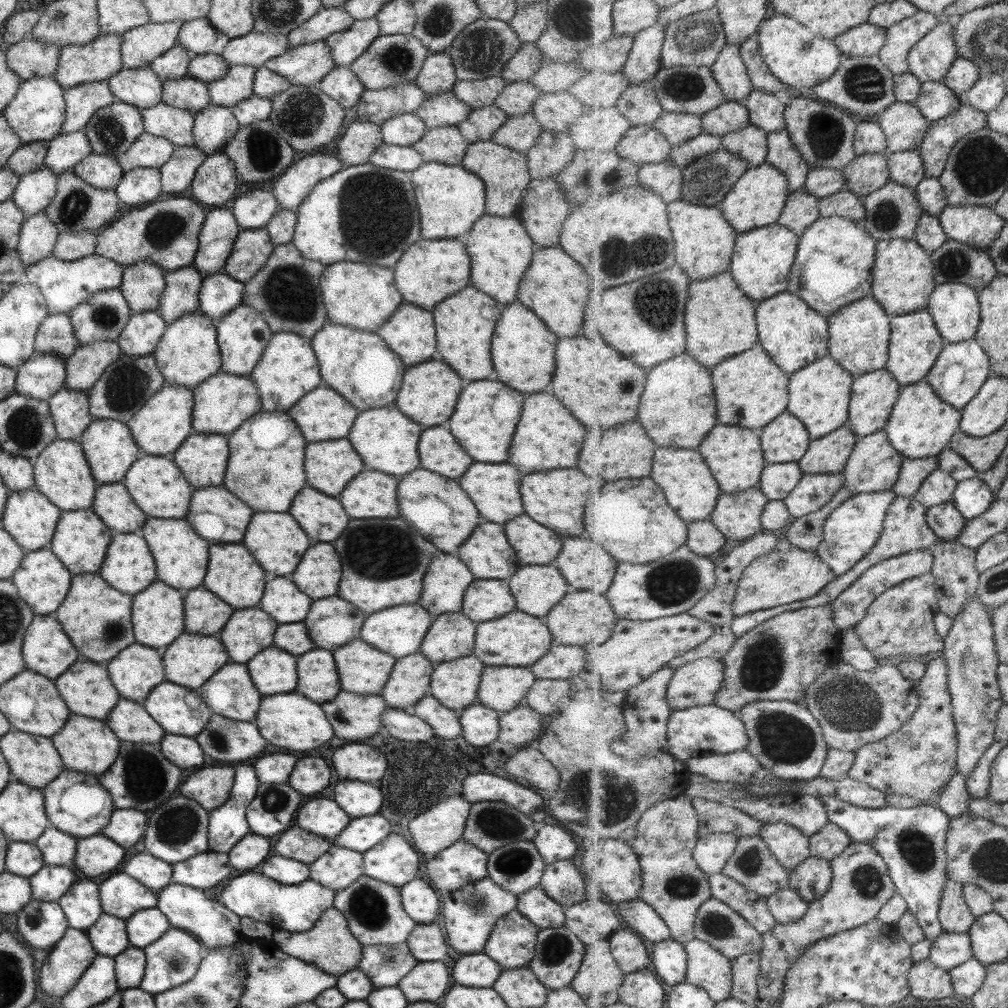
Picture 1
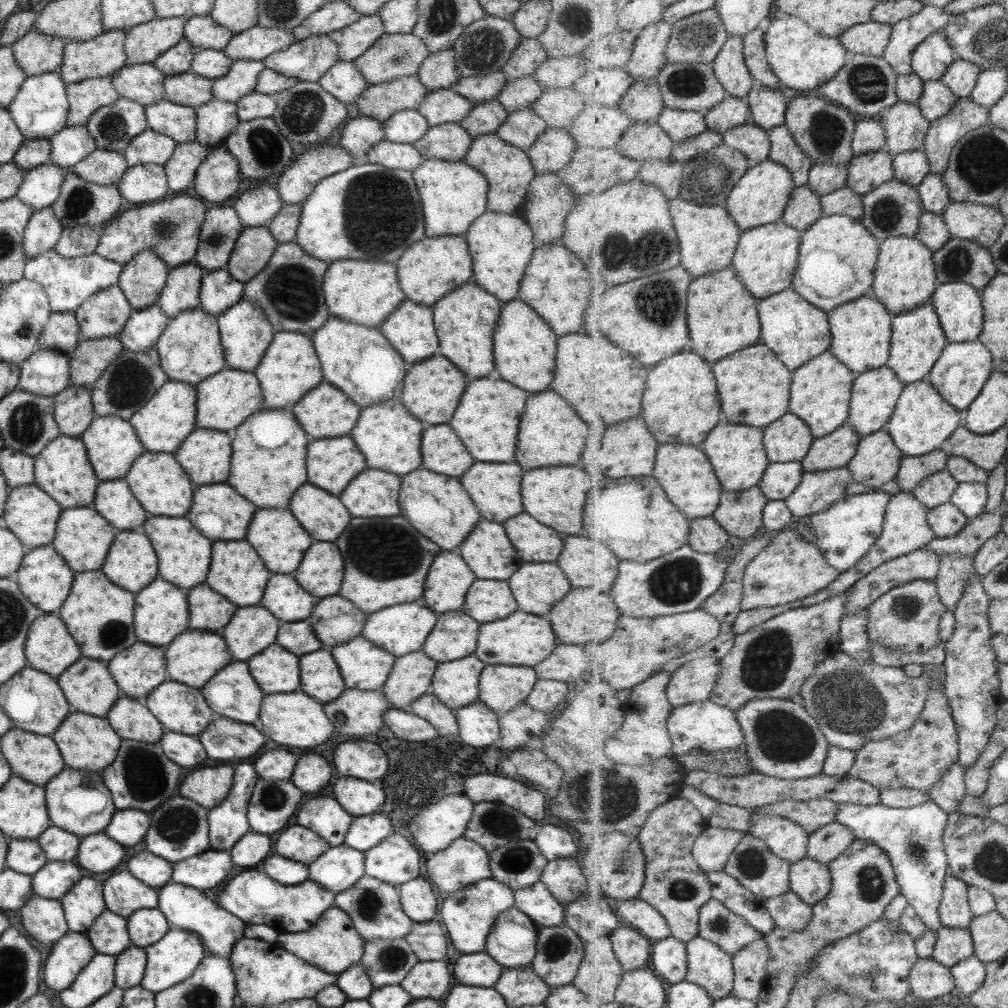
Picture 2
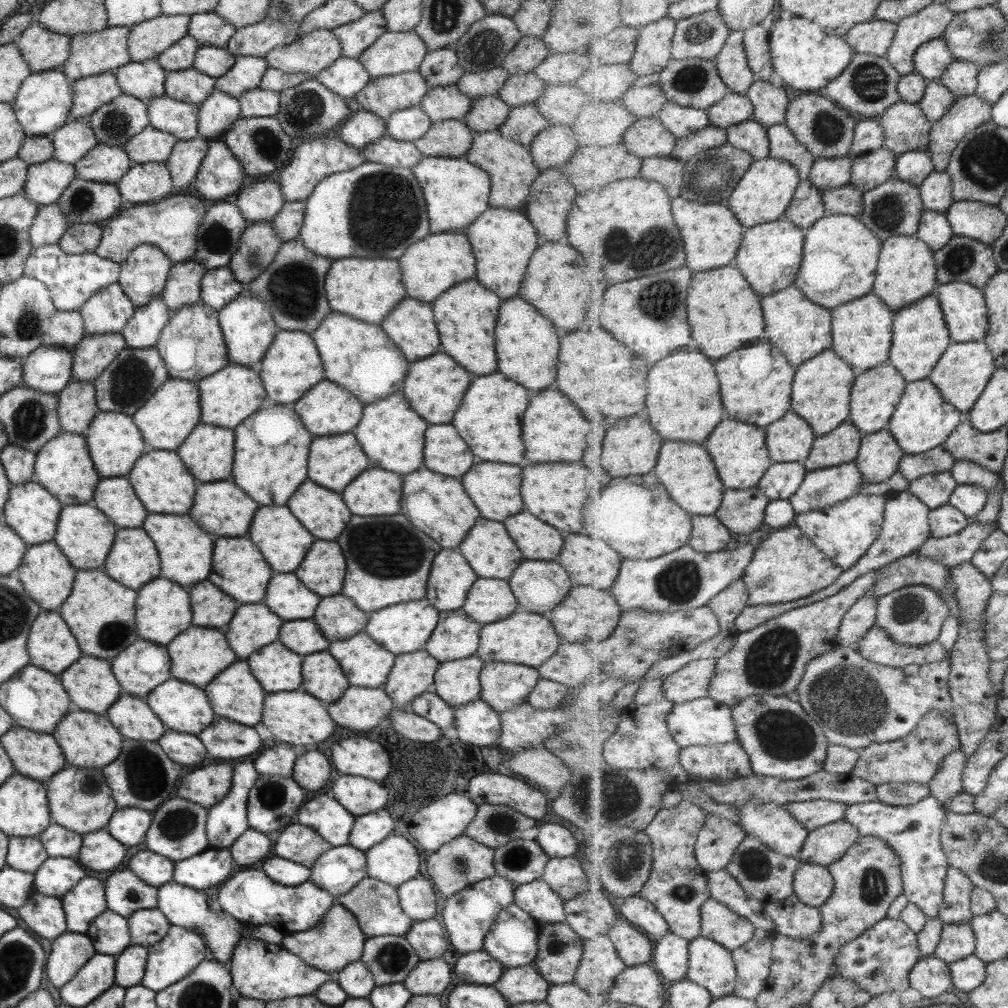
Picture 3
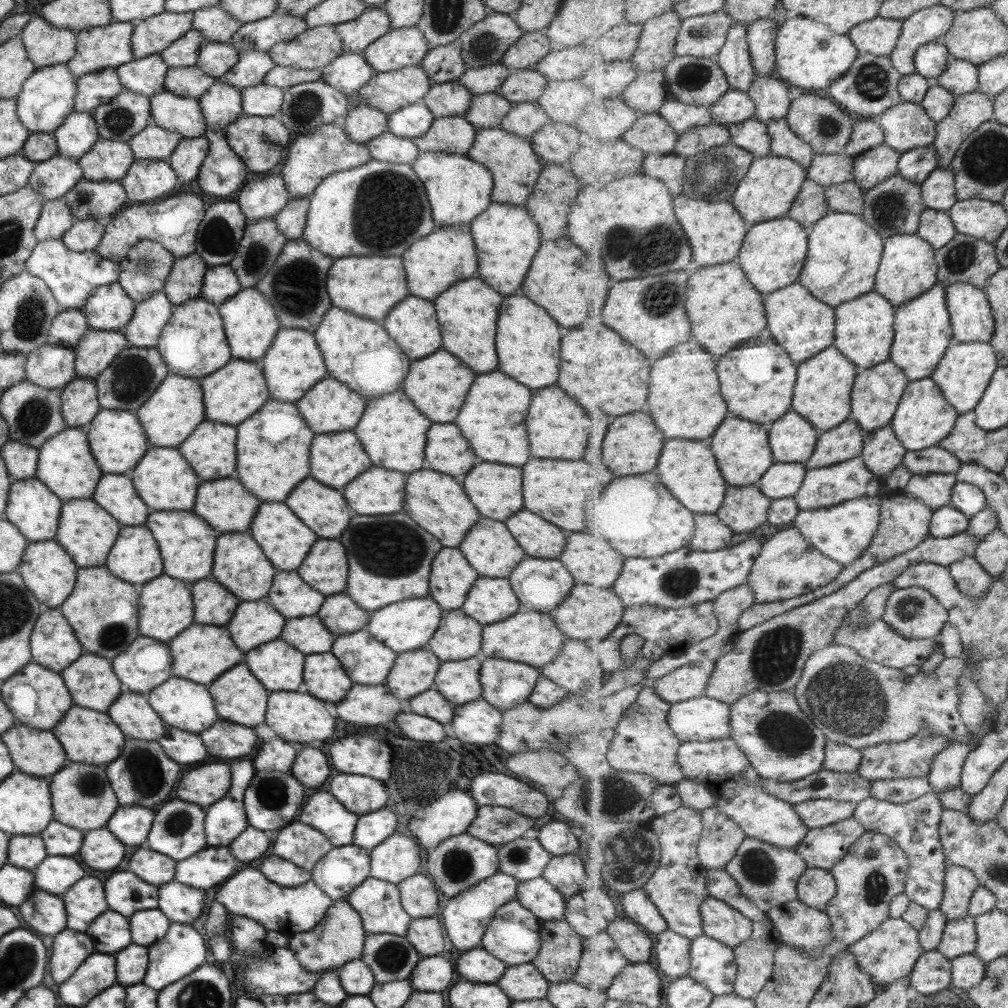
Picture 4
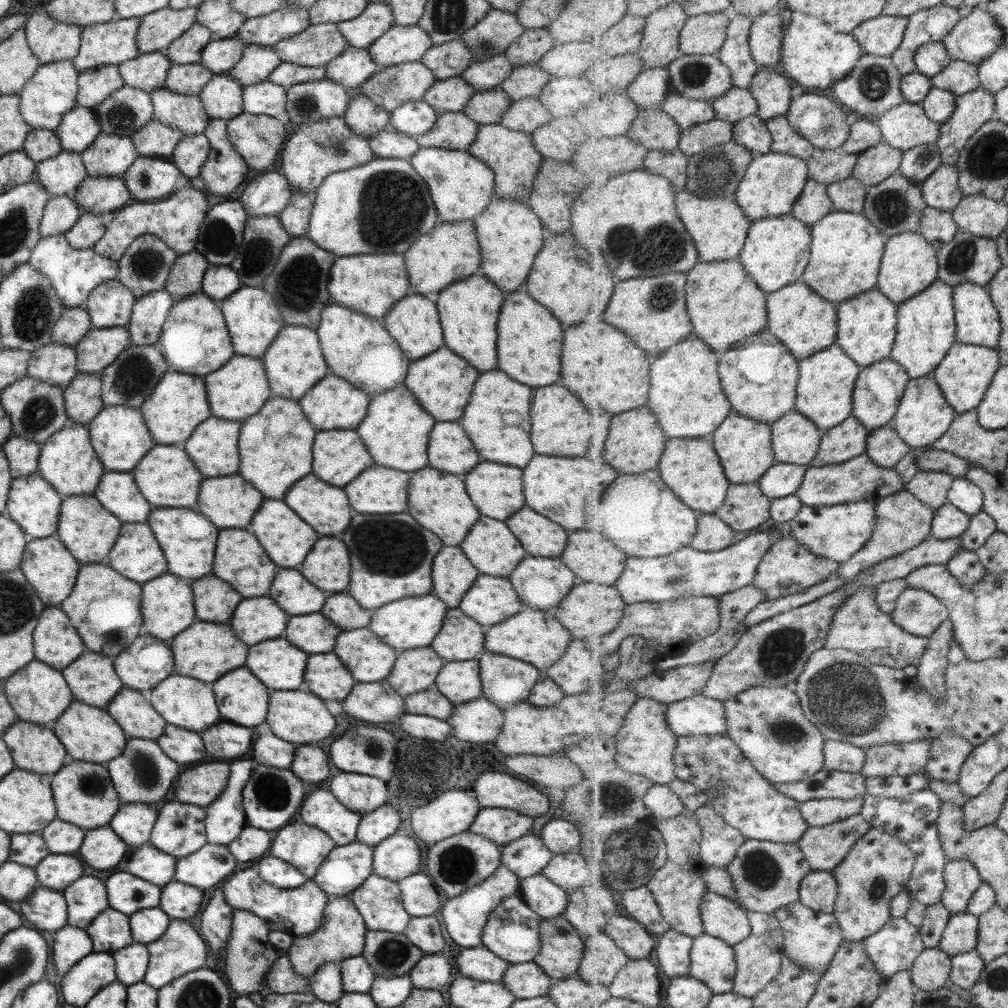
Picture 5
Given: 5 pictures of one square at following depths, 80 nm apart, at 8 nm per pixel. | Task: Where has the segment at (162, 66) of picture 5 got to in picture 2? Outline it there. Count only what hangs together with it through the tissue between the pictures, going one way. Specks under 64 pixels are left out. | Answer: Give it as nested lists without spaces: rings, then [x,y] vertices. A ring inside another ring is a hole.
[[[152,63],[129,66],[125,64],[111,77],[111,84],[118,96],[141,107],[153,105],[164,98],[164,76]]]

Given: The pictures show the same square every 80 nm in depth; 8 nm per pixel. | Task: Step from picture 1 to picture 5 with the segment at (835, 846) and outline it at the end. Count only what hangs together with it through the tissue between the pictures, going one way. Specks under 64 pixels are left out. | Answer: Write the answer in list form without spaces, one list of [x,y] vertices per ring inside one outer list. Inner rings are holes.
[[[859,813],[833,824],[810,826],[798,845],[813,869],[831,873],[871,827],[869,821]]]

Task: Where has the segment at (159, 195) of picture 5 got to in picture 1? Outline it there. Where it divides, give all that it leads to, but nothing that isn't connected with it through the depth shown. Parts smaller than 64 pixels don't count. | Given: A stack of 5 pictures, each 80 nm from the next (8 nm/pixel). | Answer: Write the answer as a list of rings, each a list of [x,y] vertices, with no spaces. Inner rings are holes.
[[[133,168],[121,176],[113,189],[118,201],[127,206],[143,206],[161,194],[159,170],[153,168]]]

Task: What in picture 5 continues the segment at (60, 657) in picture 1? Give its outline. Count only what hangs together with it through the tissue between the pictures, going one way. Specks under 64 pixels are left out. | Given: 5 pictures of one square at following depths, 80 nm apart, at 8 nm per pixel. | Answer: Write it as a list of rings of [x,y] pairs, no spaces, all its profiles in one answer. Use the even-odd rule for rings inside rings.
[[[60,606],[47,608],[32,636],[33,659],[58,671],[85,652],[83,642]]]

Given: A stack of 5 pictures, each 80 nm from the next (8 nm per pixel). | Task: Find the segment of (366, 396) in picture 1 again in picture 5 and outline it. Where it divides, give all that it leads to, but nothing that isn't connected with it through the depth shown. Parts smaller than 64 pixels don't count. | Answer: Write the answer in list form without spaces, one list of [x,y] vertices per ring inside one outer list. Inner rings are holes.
[[[329,302],[321,311],[315,331],[329,374],[343,378],[371,397],[403,384],[409,360],[380,320]]]

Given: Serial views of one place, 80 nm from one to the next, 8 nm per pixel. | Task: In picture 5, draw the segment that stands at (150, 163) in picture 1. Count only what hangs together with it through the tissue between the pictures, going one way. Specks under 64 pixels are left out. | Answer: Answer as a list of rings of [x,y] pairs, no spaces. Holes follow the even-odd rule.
[[[152,119],[135,132],[130,140],[139,157],[169,160],[182,136],[183,133],[177,128],[169,128],[168,124]]]

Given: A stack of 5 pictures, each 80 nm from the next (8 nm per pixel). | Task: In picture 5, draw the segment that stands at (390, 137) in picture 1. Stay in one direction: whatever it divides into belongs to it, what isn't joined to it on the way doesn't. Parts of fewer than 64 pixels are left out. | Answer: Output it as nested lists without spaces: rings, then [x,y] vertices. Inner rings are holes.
[[[410,101],[390,113],[388,124],[401,135],[416,138],[429,132],[435,120],[435,112],[424,101]]]

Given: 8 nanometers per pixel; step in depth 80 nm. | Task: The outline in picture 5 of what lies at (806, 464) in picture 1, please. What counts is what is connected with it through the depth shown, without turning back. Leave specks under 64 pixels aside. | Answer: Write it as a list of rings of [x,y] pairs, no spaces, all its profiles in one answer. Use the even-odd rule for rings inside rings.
[[[849,417],[824,433],[820,450],[809,466],[844,463],[865,454],[870,433],[858,418]]]

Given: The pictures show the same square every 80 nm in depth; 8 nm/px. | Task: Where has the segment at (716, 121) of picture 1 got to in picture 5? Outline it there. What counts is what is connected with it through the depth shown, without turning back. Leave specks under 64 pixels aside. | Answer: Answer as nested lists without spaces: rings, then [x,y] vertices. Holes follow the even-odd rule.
[[[733,86],[723,96],[713,101],[716,119],[733,124],[752,115],[758,115],[758,101],[750,89]]]

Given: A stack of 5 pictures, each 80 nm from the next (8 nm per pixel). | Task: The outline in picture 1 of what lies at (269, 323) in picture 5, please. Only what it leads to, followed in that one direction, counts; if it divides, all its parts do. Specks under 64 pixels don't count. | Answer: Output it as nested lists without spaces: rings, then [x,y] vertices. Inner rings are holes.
[[[241,304],[217,320],[215,327],[216,343],[220,352],[218,370],[235,376],[248,376],[261,358],[261,353],[272,335],[262,316],[252,308]]]

